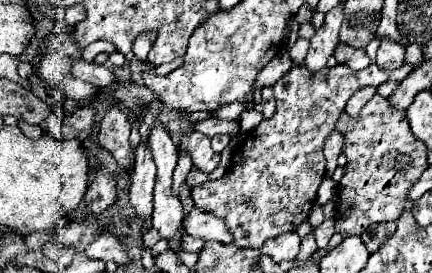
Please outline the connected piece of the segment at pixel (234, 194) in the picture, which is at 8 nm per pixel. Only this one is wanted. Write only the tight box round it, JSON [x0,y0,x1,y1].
[191,62,413,248]

